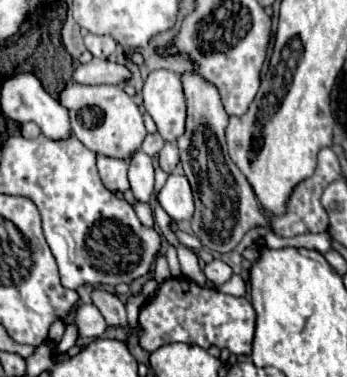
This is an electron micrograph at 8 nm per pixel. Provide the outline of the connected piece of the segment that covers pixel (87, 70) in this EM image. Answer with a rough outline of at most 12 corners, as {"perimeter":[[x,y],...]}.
{"perimeter":[[98,58],[80,64],[76,84],[122,84],[130,70]]}

